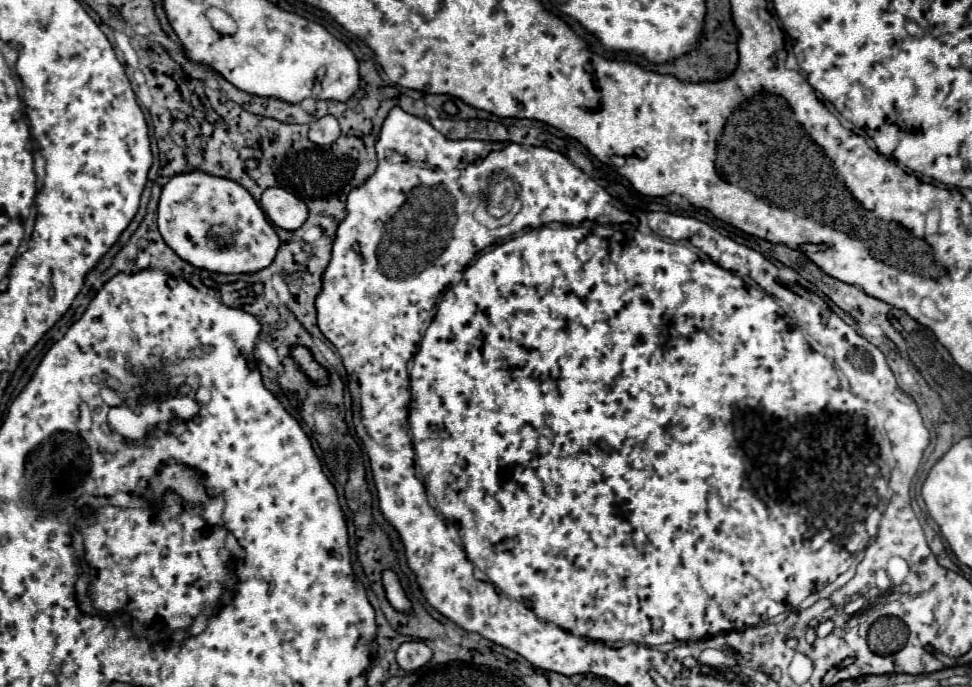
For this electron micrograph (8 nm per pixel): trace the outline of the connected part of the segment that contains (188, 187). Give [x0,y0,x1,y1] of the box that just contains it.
[157,171,281,273]

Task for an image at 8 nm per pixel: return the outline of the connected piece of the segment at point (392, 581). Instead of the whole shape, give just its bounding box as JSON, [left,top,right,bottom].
[383,569,413,613]

